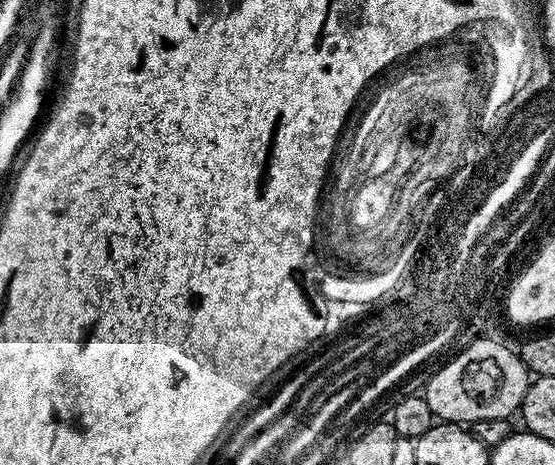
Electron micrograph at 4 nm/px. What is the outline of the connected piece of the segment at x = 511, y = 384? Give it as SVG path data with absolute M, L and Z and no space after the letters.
M476 339L461 349L458 357L453 357L425 385L423 396L429 402L434 418L445 423L476 423L487 419L512 418L520 410L525 392L529 390L531 374L521 362L520 356L497 341Z

